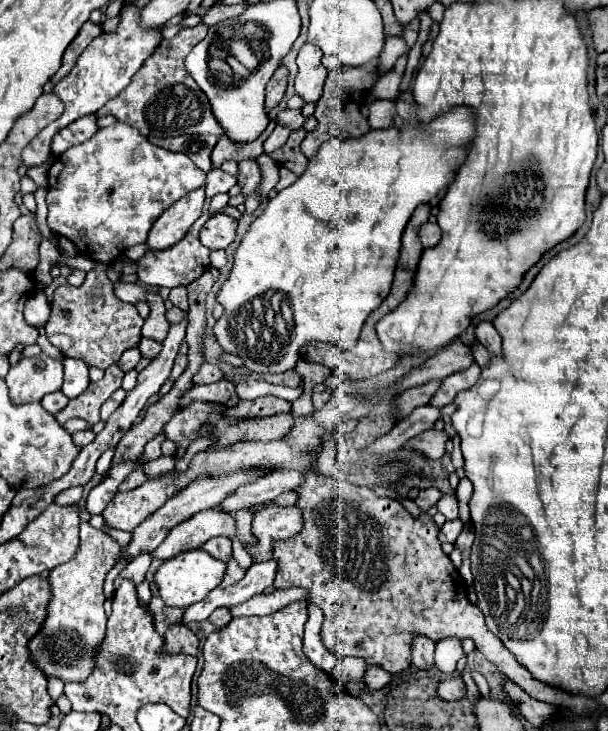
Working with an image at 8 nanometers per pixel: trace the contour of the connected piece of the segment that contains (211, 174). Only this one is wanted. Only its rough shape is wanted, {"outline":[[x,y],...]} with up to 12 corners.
{"outline":[[215,168],[207,172],[207,202],[229,192],[235,176]]}

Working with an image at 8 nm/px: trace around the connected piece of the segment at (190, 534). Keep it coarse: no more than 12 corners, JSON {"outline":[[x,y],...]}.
{"outline":[[201,510],[177,524],[151,554],[169,560],[211,536],[237,540],[235,516]]}

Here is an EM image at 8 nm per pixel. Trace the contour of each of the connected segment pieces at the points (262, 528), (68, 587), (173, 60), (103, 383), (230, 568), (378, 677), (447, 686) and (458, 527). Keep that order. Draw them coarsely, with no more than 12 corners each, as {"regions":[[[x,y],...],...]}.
{"regions":[[[263,504],[251,526],[253,562],[273,558],[273,542],[297,536],[301,508]],[[81,524],[77,556],[49,572],[27,644],[63,684],[87,680],[105,638],[103,582],[119,544]],[[207,26],[183,28],[97,116],[143,136],[213,134],[221,124],[185,68]],[[119,364],[105,370],[81,396],[55,416],[59,424],[83,418],[99,422],[101,404],[121,388]],[[229,560],[221,588],[241,580],[245,572],[235,560]],[[369,666],[365,684],[369,688],[383,688],[391,674],[381,666]],[[461,676],[439,682],[437,696],[461,700],[465,684]],[[447,520],[439,532],[439,542],[455,542],[463,522]]]}

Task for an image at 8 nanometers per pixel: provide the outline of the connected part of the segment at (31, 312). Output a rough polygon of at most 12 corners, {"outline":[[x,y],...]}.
{"outline":[[37,290],[25,304],[25,322],[49,322],[51,302]]}

